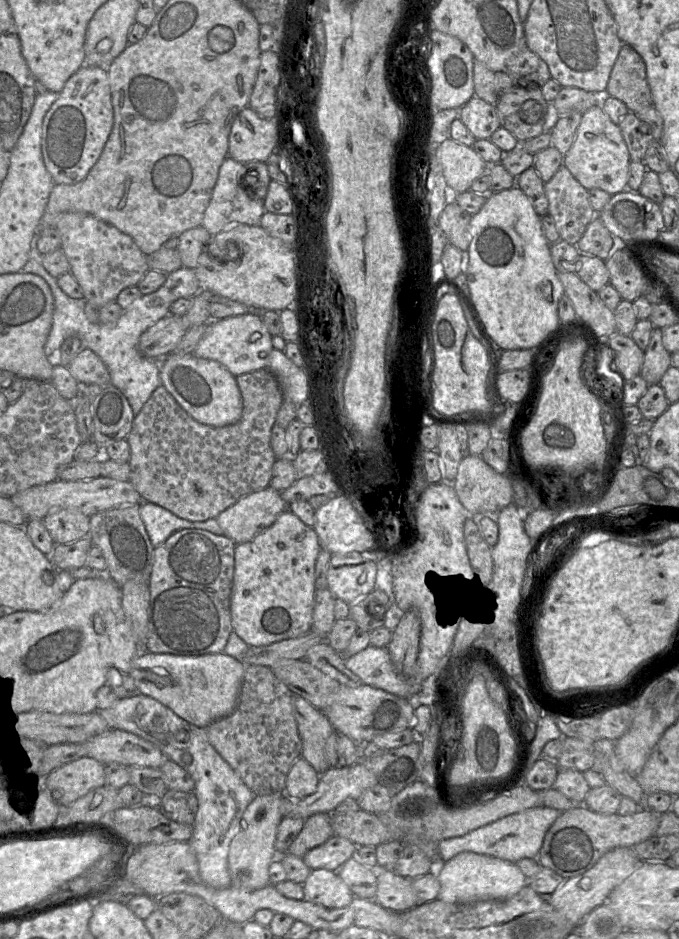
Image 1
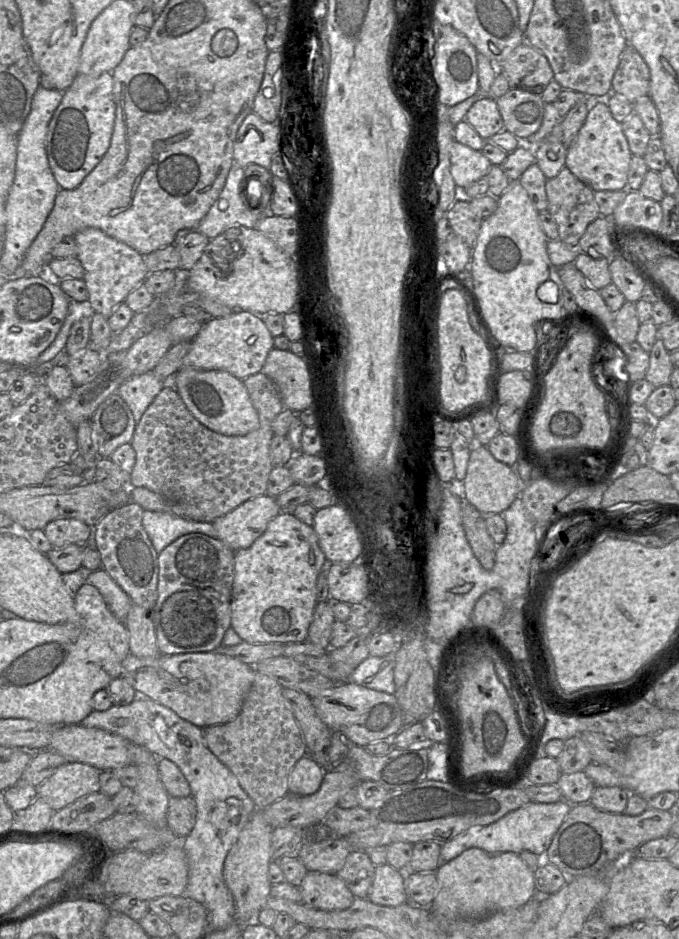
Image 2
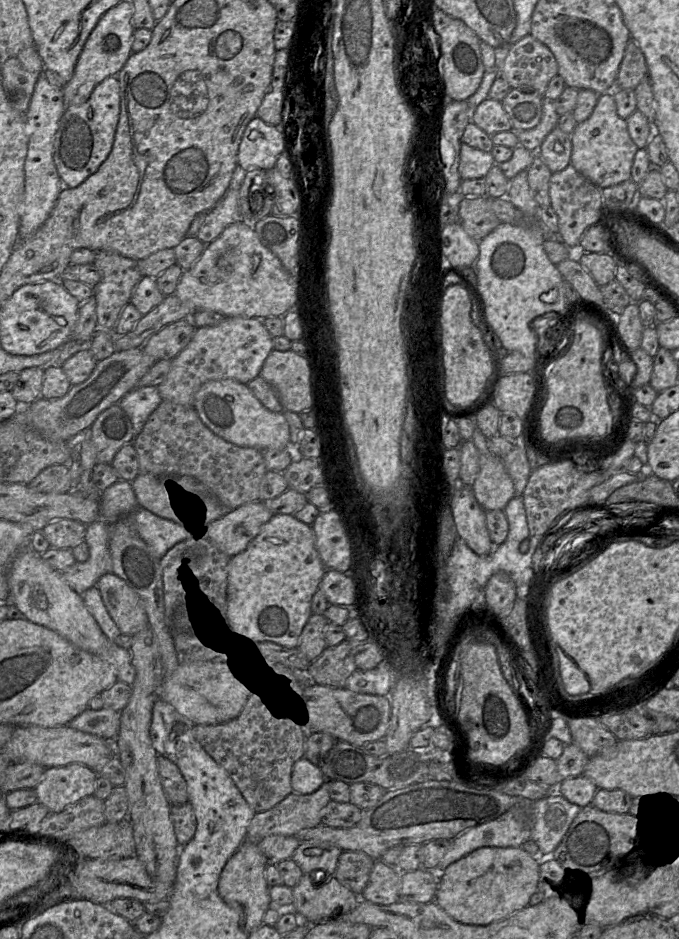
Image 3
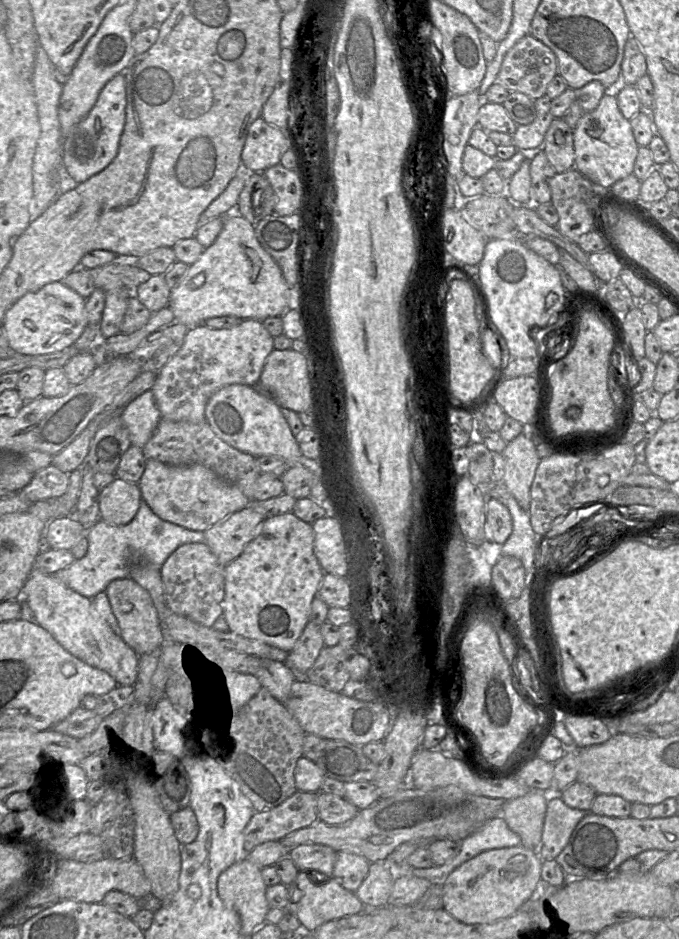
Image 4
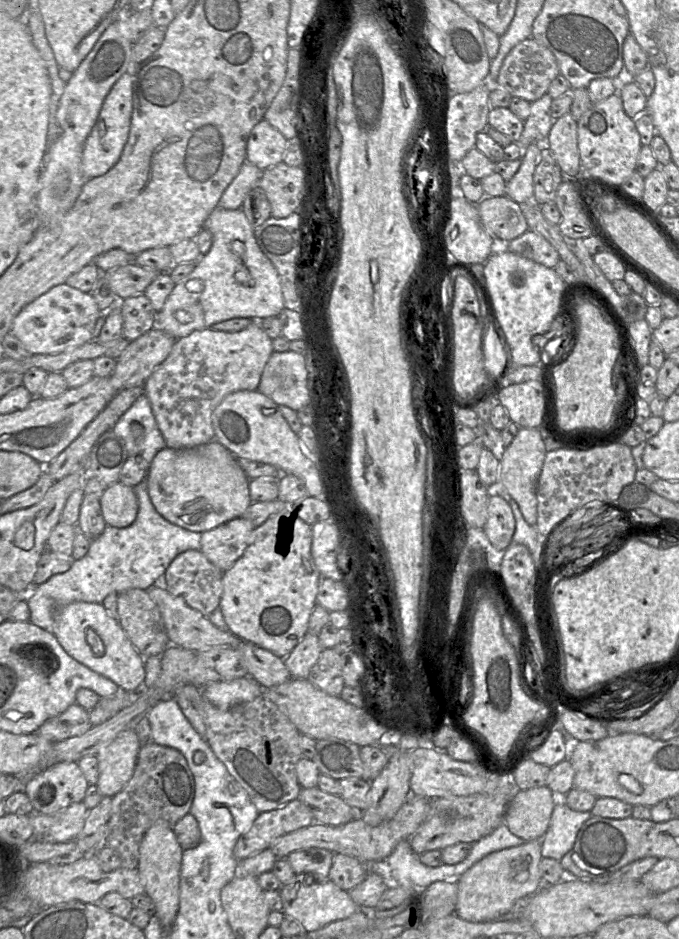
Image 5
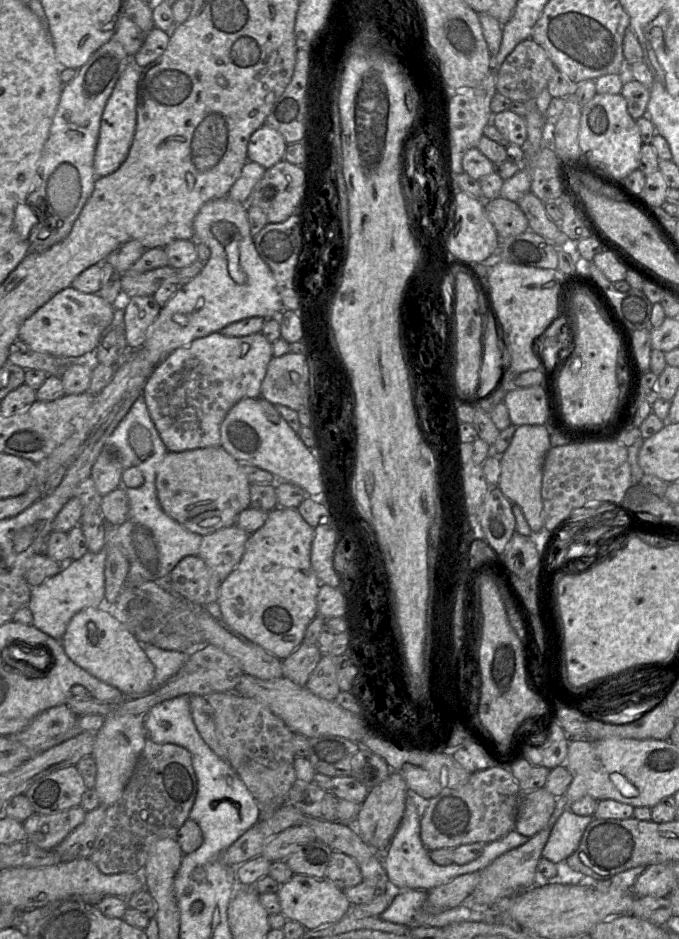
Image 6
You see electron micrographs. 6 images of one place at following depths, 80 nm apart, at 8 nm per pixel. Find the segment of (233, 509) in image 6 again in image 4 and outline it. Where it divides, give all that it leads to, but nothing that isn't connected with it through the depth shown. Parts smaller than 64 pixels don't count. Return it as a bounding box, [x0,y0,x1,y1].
[137,459,251,531]

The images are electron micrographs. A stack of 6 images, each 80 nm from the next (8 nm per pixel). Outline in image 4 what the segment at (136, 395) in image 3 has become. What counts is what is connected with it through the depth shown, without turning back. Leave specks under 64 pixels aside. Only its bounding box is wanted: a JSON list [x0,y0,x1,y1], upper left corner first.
[121,390,162,449]

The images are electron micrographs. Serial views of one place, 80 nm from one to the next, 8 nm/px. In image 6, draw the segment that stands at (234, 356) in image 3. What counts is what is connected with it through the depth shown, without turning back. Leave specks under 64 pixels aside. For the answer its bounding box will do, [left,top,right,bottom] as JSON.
[143,332,272,452]

